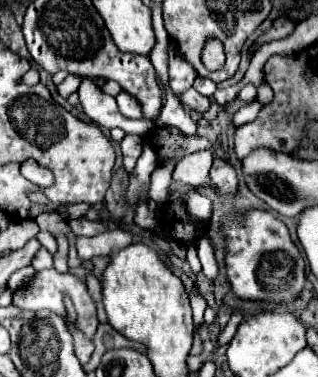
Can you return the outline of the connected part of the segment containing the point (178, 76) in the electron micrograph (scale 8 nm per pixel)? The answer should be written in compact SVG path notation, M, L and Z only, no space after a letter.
M170 41L168 43L168 87L178 97L186 89L192 87L196 79L194 67L188 63L188 59L178 51L178 47Z

